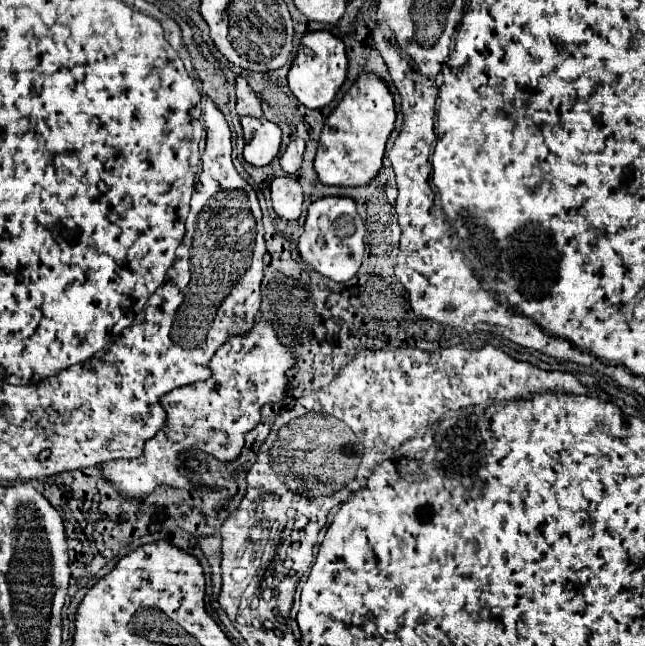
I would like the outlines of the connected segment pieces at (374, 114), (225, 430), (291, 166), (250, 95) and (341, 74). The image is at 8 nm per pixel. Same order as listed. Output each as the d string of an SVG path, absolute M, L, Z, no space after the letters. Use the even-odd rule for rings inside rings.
M361 76L325 120L317 146L315 170L325 186L367 186L383 168L387 140L395 126L393 96L377 76Z
M257 320L249 336L237 336L219 348L211 360L213 374L209 380L175 388L161 398L167 412L167 426L147 440L141 458L103 464L103 478L111 480L121 494L141 498L147 498L147 494L151 494L159 484L191 488L189 480L179 474L177 454L197 448L223 462L237 458L245 444L245 434L259 424L261 406L267 402L281 402L285 398L285 372L293 366L293 360L295 358L289 350L279 344L273 326L265 320ZM203 410L207 410L207 414L203 414ZM209 410L215 410L215 414Z
M293 140L289 142L287 150L281 156L281 168L287 174L295 174L301 168L303 162L303 152L305 152L305 142L303 140Z
M237 76L235 78L235 94L237 94L237 112L239 116L253 116L253 118L263 118L263 108L251 86L247 84L245 78Z
M317 30L317 32L307 32L303 36L303 46L289 70L287 82L291 92L301 104L305 104L307 108L319 110L319 108L325 108L335 98L335 94L345 82L345 76L347 76L345 44L339 38L335 38L331 32Z

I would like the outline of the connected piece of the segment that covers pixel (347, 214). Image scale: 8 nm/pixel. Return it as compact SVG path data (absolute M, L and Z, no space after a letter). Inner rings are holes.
M327 196L315 200L307 210L305 232L299 238L299 254L301 260L321 276L333 282L347 282L357 274L361 266L365 252L363 238L365 238L365 226L355 210L353 198Z

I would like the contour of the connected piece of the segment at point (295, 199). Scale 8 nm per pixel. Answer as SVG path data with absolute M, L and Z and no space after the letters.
M291 176L275 178L271 182L271 202L279 218L297 220L301 216L301 204L303 204L303 190L299 182Z

